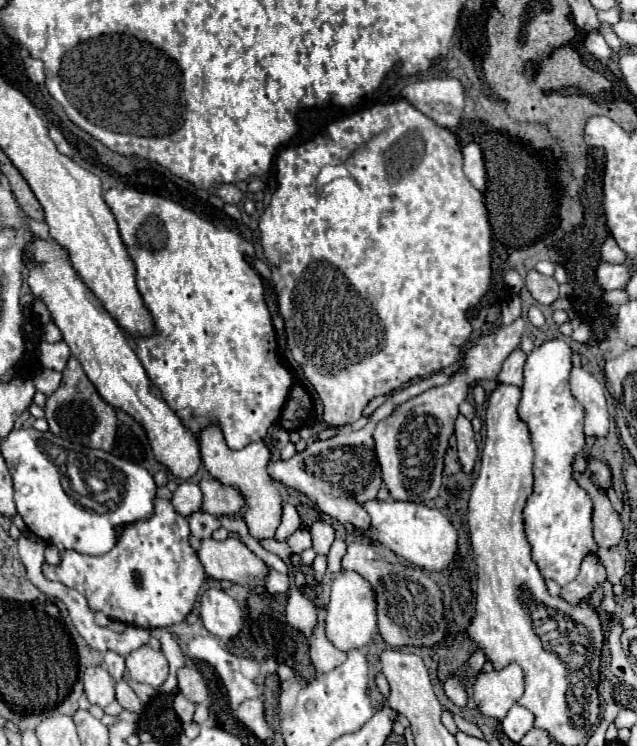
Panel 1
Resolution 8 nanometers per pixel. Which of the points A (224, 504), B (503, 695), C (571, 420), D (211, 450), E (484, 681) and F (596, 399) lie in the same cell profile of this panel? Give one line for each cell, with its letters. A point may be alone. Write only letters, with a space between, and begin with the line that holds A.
A
B E
C
D
F

